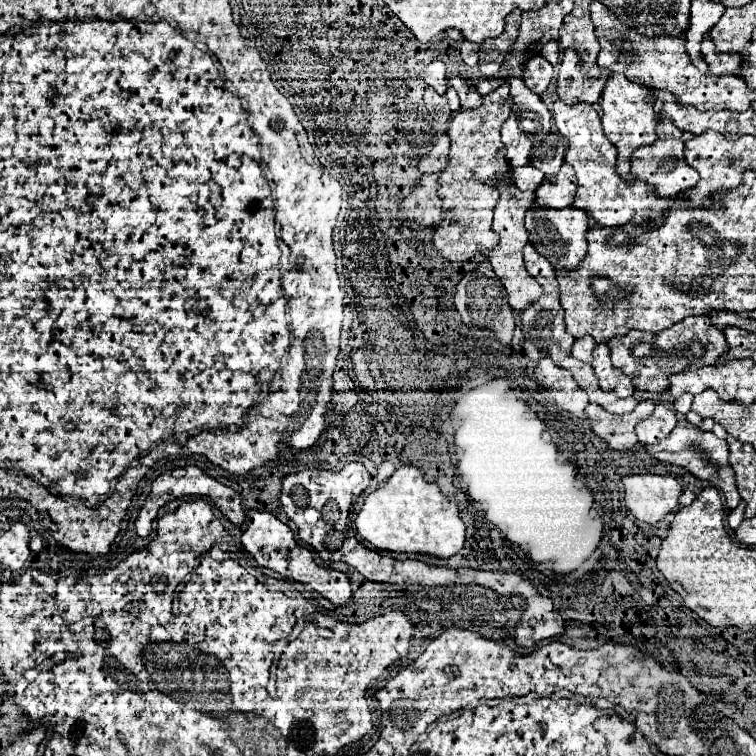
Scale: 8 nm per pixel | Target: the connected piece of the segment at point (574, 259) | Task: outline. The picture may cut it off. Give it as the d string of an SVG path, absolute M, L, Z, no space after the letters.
M530 207L530 213L526 213L526 229L530 233L530 243L552 263L554 269L574 271L580 267L580 261L586 257L588 215L582 209L576 209L576 207L566 207L566 209Z

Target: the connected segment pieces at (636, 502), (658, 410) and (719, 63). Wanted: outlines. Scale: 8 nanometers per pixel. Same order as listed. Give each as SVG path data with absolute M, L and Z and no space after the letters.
M624 475L624 501L628 511L646 523L658 523L666 513L678 509L678 497L682 493L680 483L672 475Z
M656 405L652 415L636 425L636 435L642 445L652 445L664 439L676 427L676 411L670 405Z
M706 53L706 63L710 73L714 75L726 75L726 73L742 73L744 69L744 57L740 53Z

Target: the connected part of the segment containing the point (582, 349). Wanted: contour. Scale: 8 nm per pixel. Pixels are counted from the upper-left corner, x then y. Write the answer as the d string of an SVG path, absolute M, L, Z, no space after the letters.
M584 335L584 337L576 339L574 345L572 345L572 357L580 359L580 361L584 361L584 363L592 363L592 351L594 351L596 345L598 345L598 343L596 343L594 337L590 337L590 335Z

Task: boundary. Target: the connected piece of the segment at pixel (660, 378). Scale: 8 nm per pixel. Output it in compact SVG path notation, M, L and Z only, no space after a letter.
M710 313L686 317L684 321L664 329L658 335L650 335L646 331L630 331L628 335L612 337L608 343L612 353L612 365L626 373L634 387L650 393L664 393L670 387L668 377L686 369L700 369L706 365L714 365L716 357L726 353L726 339L720 327L710 321Z

